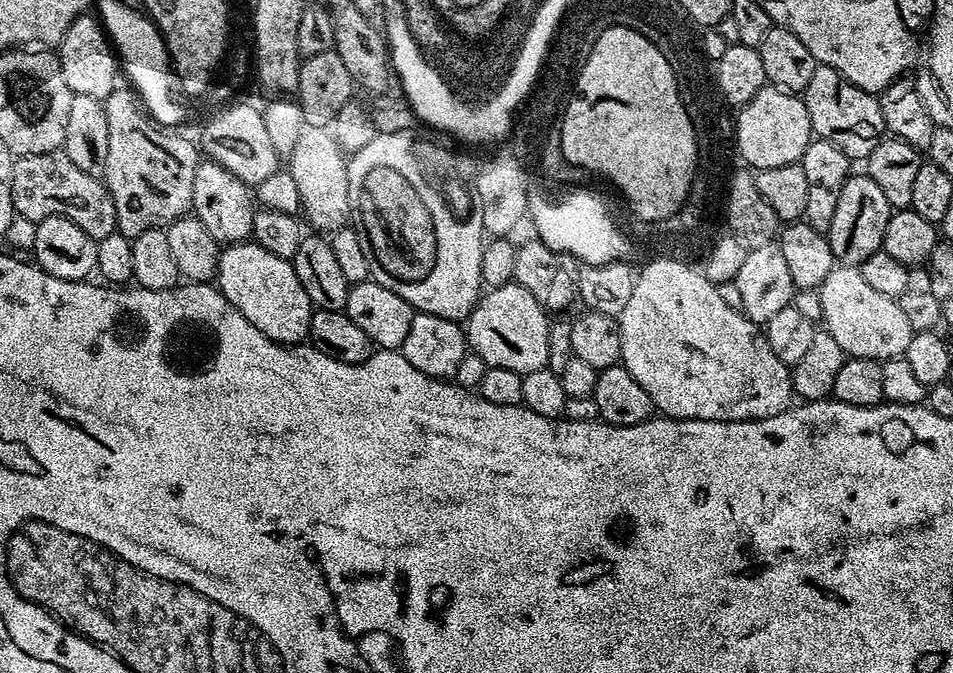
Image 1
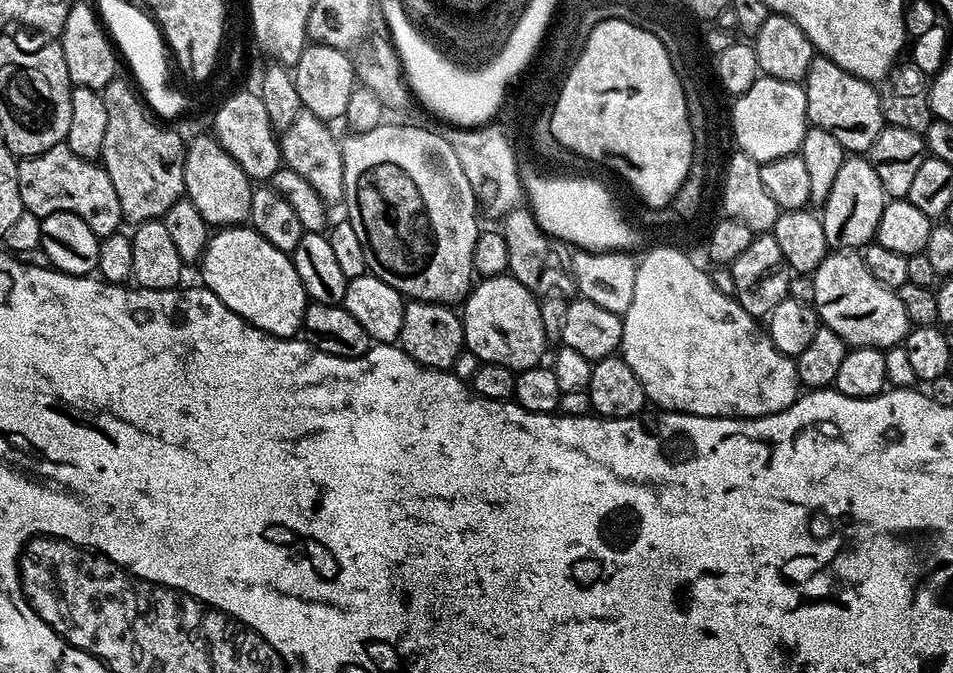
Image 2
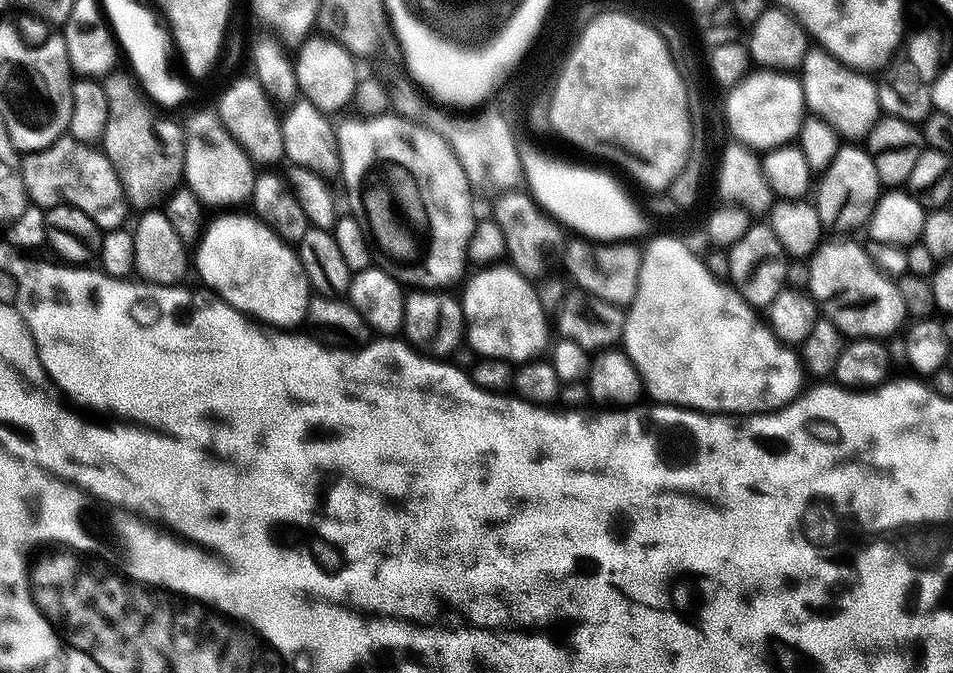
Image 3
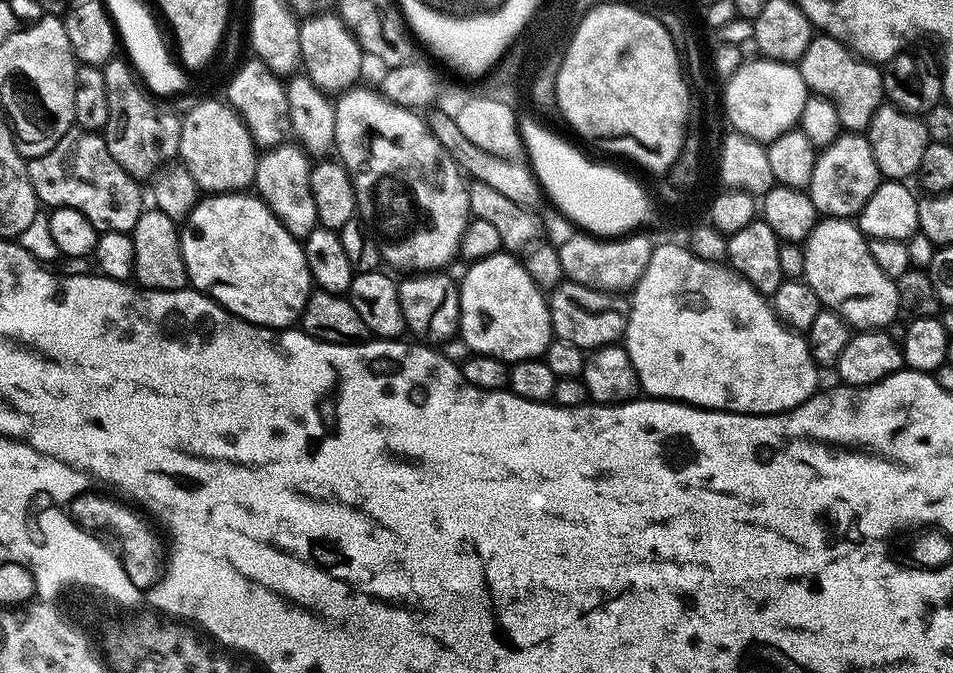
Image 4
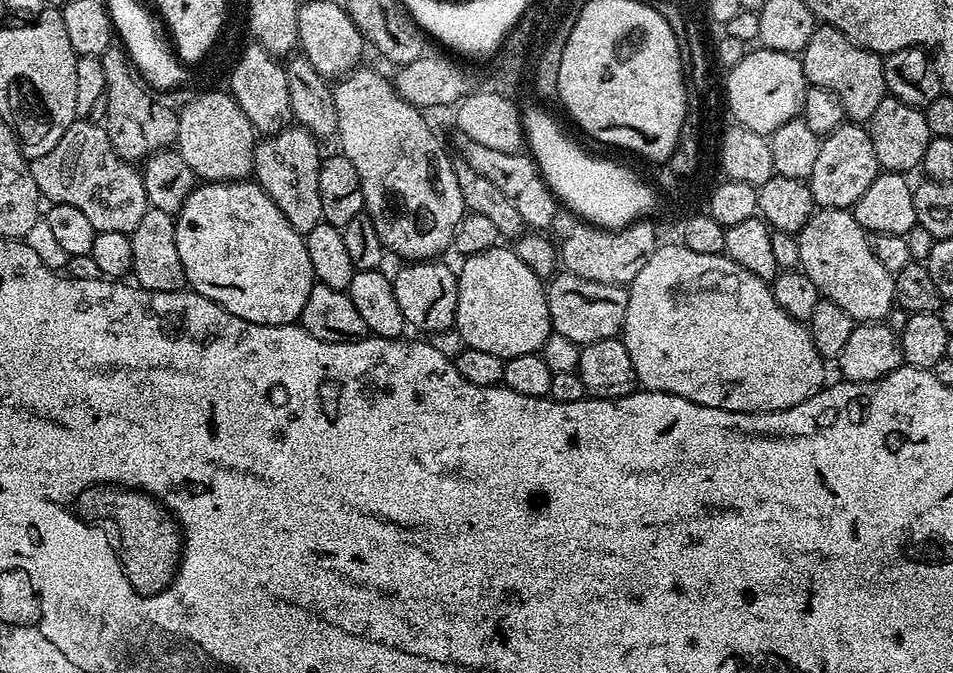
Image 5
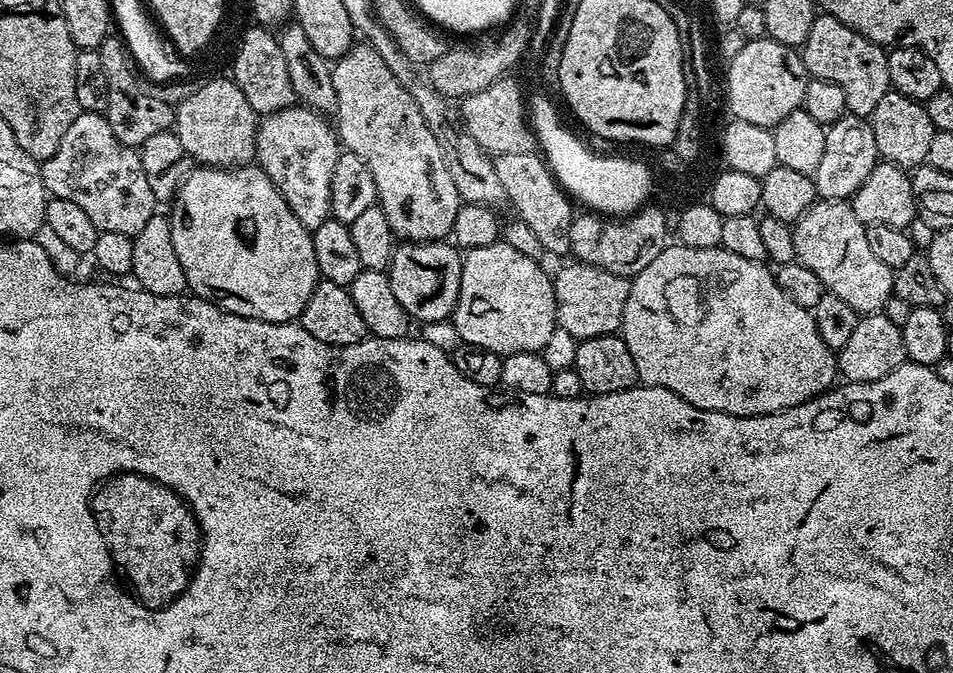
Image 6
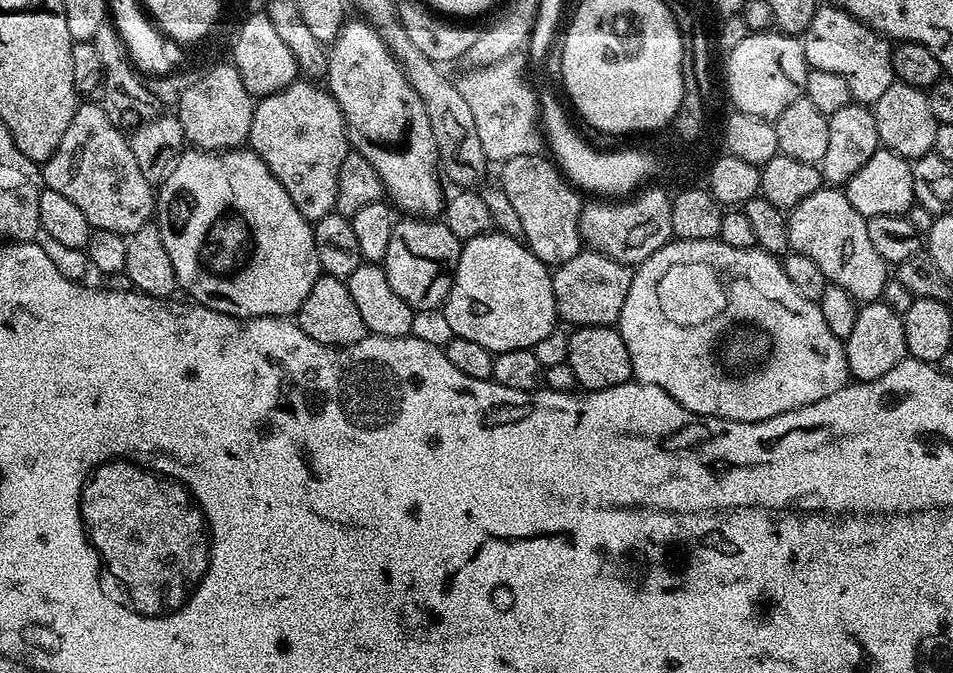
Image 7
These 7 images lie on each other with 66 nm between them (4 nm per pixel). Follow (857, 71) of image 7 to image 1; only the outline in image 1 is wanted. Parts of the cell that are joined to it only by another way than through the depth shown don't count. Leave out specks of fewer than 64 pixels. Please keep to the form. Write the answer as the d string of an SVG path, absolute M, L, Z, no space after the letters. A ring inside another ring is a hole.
M817 64L814 75L810 77L810 86L802 94L806 114L810 114L810 126L819 139L830 142L846 154L850 162L867 161L870 150L885 139L882 122L882 106L873 93L854 86L845 76L838 74L825 64Z

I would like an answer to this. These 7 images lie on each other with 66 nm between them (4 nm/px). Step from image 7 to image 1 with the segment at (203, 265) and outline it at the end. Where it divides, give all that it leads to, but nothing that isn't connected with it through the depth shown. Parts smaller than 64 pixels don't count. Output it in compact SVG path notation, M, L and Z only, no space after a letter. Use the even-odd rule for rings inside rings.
M255 242L230 244L220 253L214 280L224 299L258 326L266 338L285 346L296 346L309 339L314 306L306 290L302 290L291 260L278 258L278 254L270 254L270 250Z

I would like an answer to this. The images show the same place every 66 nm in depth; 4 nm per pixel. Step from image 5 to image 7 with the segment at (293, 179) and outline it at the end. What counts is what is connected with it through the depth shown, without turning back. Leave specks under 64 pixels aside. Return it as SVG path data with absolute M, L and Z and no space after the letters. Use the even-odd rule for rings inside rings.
M298 78L290 86L278 90L269 96L261 96L255 101L250 122L250 134L247 147L282 182L282 190L290 194L290 202L298 206L298 214L310 222L326 218L326 214L334 211L338 198L338 170L350 150L348 127L344 121L342 110L327 87L307 78Z

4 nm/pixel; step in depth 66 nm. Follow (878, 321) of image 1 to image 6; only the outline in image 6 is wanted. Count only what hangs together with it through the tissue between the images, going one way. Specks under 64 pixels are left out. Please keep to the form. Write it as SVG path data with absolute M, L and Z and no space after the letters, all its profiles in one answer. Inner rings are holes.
M817 199L816 203L802 214L802 218L797 220L793 229L795 259L799 260L802 266L814 270L822 282L825 292L838 294L838 298L843 298L848 305L854 306L854 310L861 314L878 312L883 309L888 298L892 296L892 273L893 269L886 266L886 262L881 262L870 250L870 242L866 242L866 226L854 214L851 203L839 200Z

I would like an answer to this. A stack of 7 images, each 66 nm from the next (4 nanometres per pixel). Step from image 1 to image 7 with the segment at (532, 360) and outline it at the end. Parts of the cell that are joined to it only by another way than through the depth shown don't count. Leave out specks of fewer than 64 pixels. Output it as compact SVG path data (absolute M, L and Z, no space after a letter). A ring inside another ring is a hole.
M495 230L463 241L456 273L452 276L452 289L442 305L442 310L450 321L453 336L470 338L470 342L486 346L486 350L493 354L506 350L532 349L558 324L556 297L549 265L543 264L528 249L523 239Z

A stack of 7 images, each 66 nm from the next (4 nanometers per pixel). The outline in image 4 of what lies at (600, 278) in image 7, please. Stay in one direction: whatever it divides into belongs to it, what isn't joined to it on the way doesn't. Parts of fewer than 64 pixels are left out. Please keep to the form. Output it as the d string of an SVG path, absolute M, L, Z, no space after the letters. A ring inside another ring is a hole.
M564 281L548 298L553 335L572 342L585 351L617 343L627 328L629 303L625 297L609 292L596 291L572 281Z

